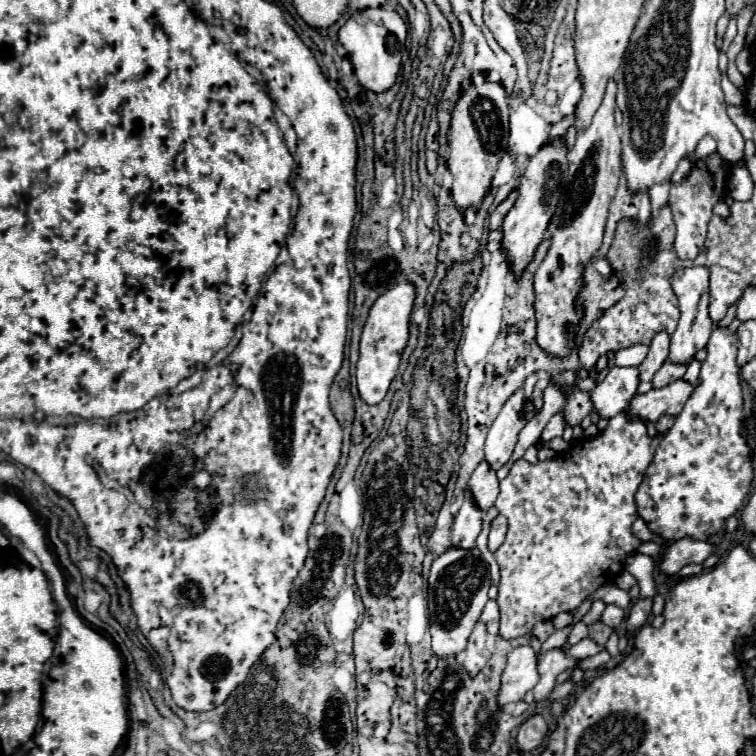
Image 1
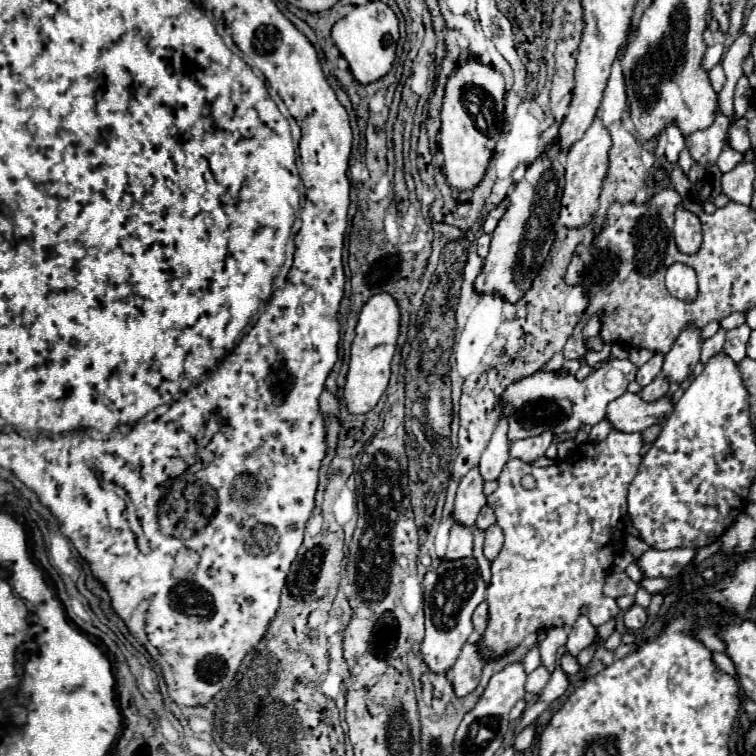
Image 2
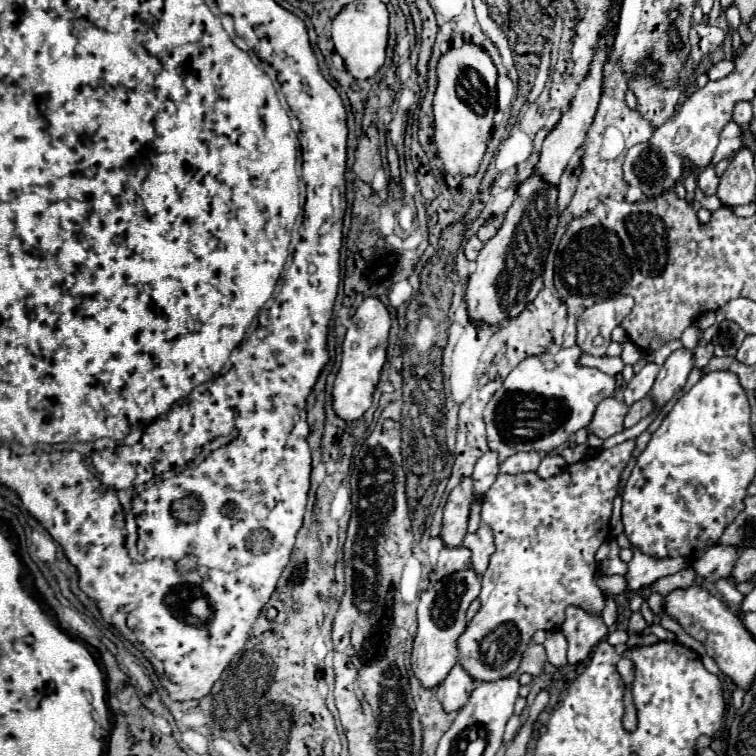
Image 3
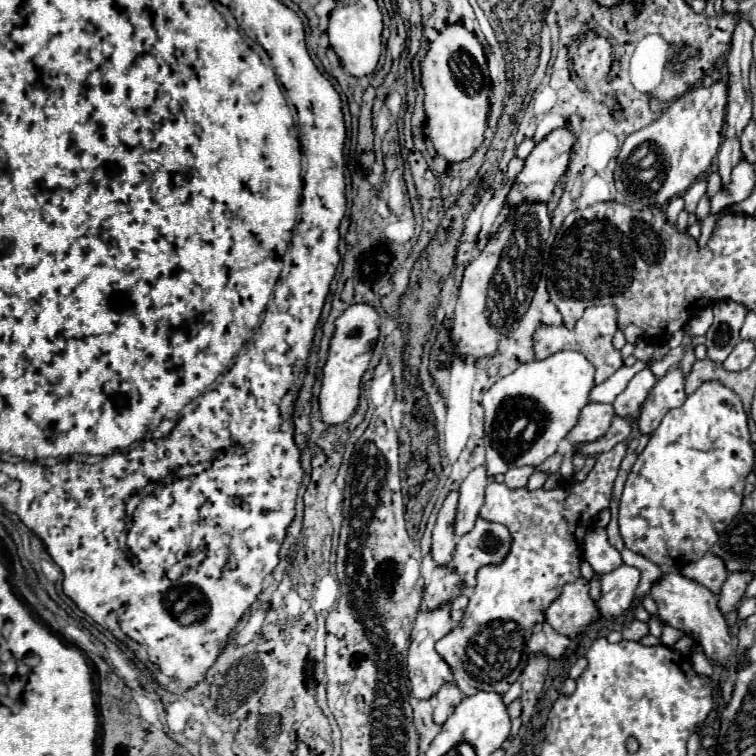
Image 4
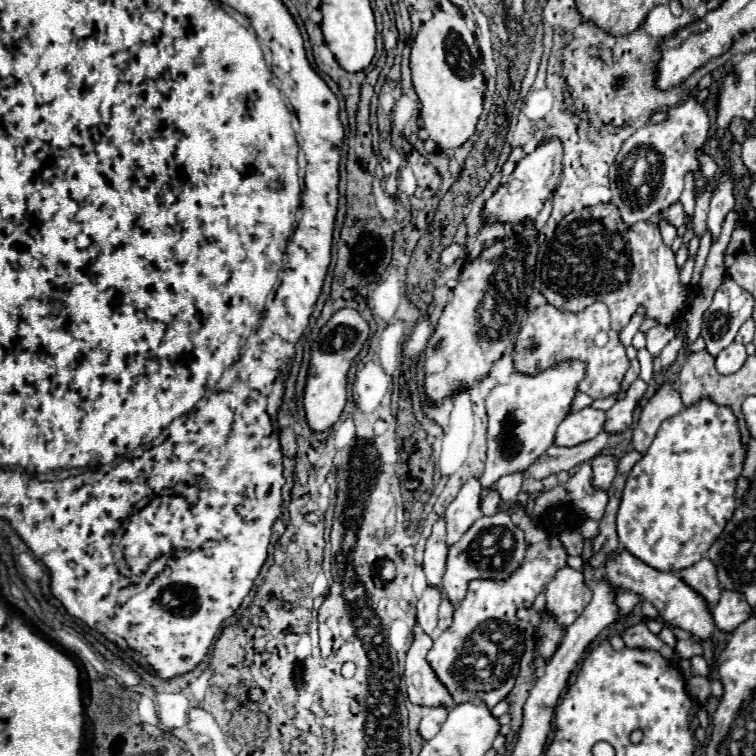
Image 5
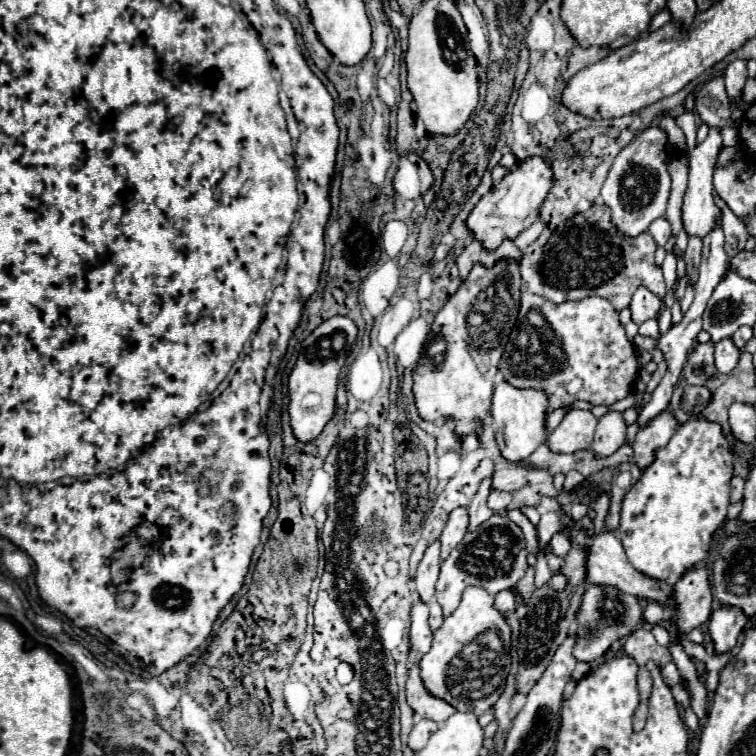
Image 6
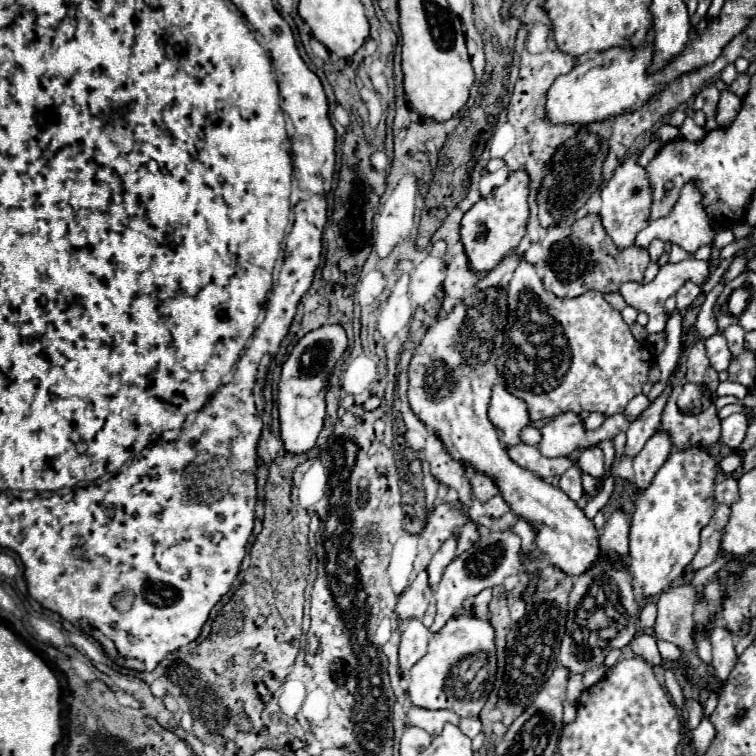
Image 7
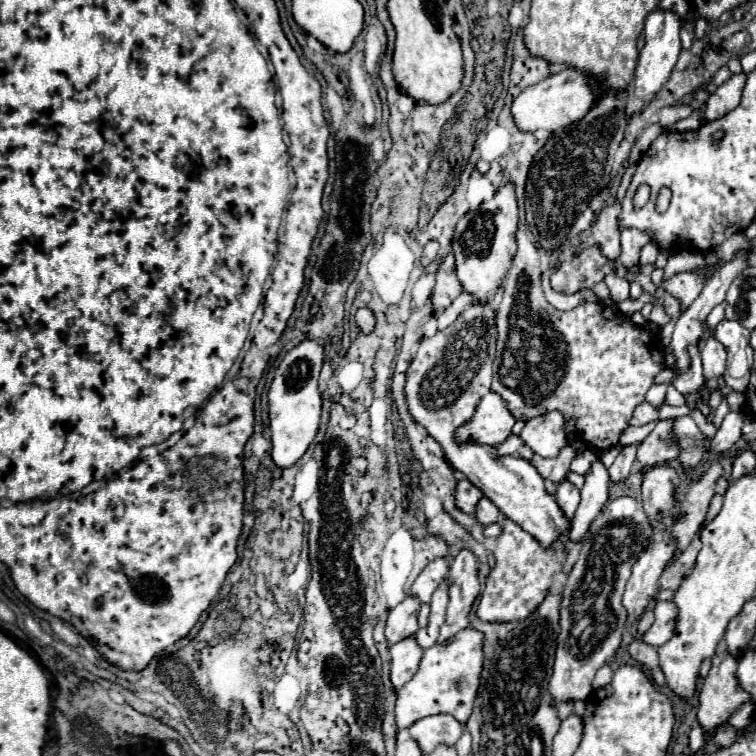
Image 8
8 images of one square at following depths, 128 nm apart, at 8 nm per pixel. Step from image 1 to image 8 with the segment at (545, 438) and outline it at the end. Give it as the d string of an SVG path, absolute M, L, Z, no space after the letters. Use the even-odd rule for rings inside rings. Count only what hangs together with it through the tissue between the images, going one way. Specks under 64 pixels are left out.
M480 498L478 504L476 504L476 510L474 510L474 516L480 524L492 524L492 522L498 522L498 516L500 516L500 510L488 500L488 498Z

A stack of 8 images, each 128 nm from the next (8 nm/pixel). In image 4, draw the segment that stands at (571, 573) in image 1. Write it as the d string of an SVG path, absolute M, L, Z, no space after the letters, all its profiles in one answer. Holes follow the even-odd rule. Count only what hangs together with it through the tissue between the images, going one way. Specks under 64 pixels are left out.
M622 442L616 444L610 452L604 452L596 458L594 468L588 472L584 482L576 482L576 484L566 482L562 486L562 490L560 490L560 486L556 486L554 490L540 488L540 490L530 492L526 488L518 488L518 490L504 488L504 482L490 482L488 484L486 502L480 508L480 516L484 520L492 520L492 522L500 522L500 524L508 526L508 530L512 532L512 538L514 538L512 552L506 556L504 564L480 568L480 572L476 576L474 594L464 610L462 620L458 622L456 628L452 628L450 634L446 634L442 640L436 642L436 652L450 666L450 670L454 674L454 682L464 696L472 696L482 690L506 694L508 688L518 680L518 676L526 668L526 662L528 662L528 646L526 644L532 634L532 626L534 626L534 622L544 620L544 612L546 612L548 604L552 600L556 600L556 596L560 596L560 588L566 582L572 582L572 580L576 580L576 576L580 576L578 566L582 560L574 560L574 546L578 546L582 550L584 536L592 530L596 514L610 506L612 484L618 476L618 466L624 458L624 452L626 452L626 444L622 444Z

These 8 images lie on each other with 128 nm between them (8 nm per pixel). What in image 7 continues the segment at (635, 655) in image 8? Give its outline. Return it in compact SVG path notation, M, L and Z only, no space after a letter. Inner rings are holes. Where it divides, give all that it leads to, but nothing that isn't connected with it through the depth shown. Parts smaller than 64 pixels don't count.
M638 634L638 636L632 638L630 648L632 648L632 652L636 656L644 658L646 662L650 662L650 664L662 664L662 656L660 656L660 652L656 648L656 638L654 636L650 636L650 634Z

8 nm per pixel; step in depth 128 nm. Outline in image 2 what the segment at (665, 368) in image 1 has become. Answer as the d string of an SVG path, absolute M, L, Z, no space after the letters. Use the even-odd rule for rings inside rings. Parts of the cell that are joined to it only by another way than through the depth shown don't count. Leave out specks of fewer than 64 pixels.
M658 376L652 384L648 384L648 386L644 386L644 388L642 388L640 396L642 396L642 400L644 400L644 402L656 402L656 400L660 400L660 398L666 394L666 390L668 390L668 388L670 388L668 380L664 380L662 376Z

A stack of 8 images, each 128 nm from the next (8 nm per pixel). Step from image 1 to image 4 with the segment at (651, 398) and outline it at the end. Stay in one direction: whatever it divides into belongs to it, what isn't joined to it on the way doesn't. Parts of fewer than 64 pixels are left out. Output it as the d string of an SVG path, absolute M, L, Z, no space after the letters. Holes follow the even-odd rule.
M588 404L580 416L576 426L568 432L568 442L580 444L580 442L592 442L608 430L608 424L612 422L614 412L610 404Z

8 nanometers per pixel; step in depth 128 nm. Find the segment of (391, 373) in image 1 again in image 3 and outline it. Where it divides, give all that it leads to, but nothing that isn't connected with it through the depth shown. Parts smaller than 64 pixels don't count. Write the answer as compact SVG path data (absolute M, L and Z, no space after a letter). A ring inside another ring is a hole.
M372 296L364 298L364 302L350 318L350 326L346 328L346 336L342 342L342 362L336 380L332 384L332 408L338 418L358 420L370 408L374 386L386 362L388 334L390 334L390 314L386 306L378 298Z

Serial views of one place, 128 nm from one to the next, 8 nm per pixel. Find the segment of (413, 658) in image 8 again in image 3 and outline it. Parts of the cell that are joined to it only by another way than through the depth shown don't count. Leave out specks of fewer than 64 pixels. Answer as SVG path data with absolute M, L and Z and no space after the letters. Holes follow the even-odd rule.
M460 546L460 548L442 548L432 582L438 582L438 580L450 576L452 572L466 570L468 568L468 560L470 560L470 552L464 546Z

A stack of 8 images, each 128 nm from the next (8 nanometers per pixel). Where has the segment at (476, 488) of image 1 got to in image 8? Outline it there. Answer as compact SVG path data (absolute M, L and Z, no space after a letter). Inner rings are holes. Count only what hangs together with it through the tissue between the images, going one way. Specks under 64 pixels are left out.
M406 596L394 610L388 612L388 620L386 620L386 642L388 646L412 636L418 632L418 620L416 620L416 612L420 608L418 600L412 600L412 596Z

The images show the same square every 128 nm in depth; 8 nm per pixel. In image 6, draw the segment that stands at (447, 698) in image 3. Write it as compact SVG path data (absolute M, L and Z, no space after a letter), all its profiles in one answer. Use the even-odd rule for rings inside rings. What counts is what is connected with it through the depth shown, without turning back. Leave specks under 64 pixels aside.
M420 720L416 722L416 726L412 728L410 732L410 738L408 738L408 746L418 752L426 746L426 742L430 740L430 736L438 730L438 724L432 724L432 720Z

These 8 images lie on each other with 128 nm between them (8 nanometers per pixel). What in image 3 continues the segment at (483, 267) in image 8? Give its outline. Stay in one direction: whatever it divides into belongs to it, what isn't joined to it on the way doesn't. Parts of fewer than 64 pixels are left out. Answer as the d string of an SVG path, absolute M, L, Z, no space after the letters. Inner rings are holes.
M604 34L600 36L600 42L598 42L598 48L596 48L596 54L594 54L594 60L590 64L590 72L588 76L582 80L578 92L576 92L576 98L572 100L570 108L562 114L560 122L550 130L550 134L546 136L544 144L542 144L542 150L540 150L540 158L538 158L538 164L534 166L534 174L536 176L542 176L544 182L548 186L558 186L560 182L560 176L564 172L564 168L568 166L572 154L582 146L582 142L586 140L586 134L588 134L588 128L594 120L594 114L596 114L596 106L598 106L598 100L600 100L600 90L602 90L602 66L604 66L604 60L606 60L606 44L610 42L610 34Z

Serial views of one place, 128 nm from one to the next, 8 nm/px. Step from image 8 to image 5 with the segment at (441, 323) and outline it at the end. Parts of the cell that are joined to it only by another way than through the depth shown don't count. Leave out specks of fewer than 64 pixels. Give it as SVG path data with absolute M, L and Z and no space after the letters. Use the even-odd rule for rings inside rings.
M548 198L546 200L546 204L544 204L544 208L540 210L540 214L534 218L534 230L542 230L544 226L546 226L546 222L548 222L548 216L550 216L550 210L552 210L552 200Z

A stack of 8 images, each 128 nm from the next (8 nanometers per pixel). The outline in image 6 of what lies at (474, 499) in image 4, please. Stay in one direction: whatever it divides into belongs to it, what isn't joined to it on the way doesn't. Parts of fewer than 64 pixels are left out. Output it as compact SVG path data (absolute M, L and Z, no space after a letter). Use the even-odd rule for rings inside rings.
M456 508L450 516L448 516L448 524L440 536L440 544L442 544L442 552L440 558L446 560L448 554L460 544L460 540L466 534L466 526L468 526L468 512L466 508Z

